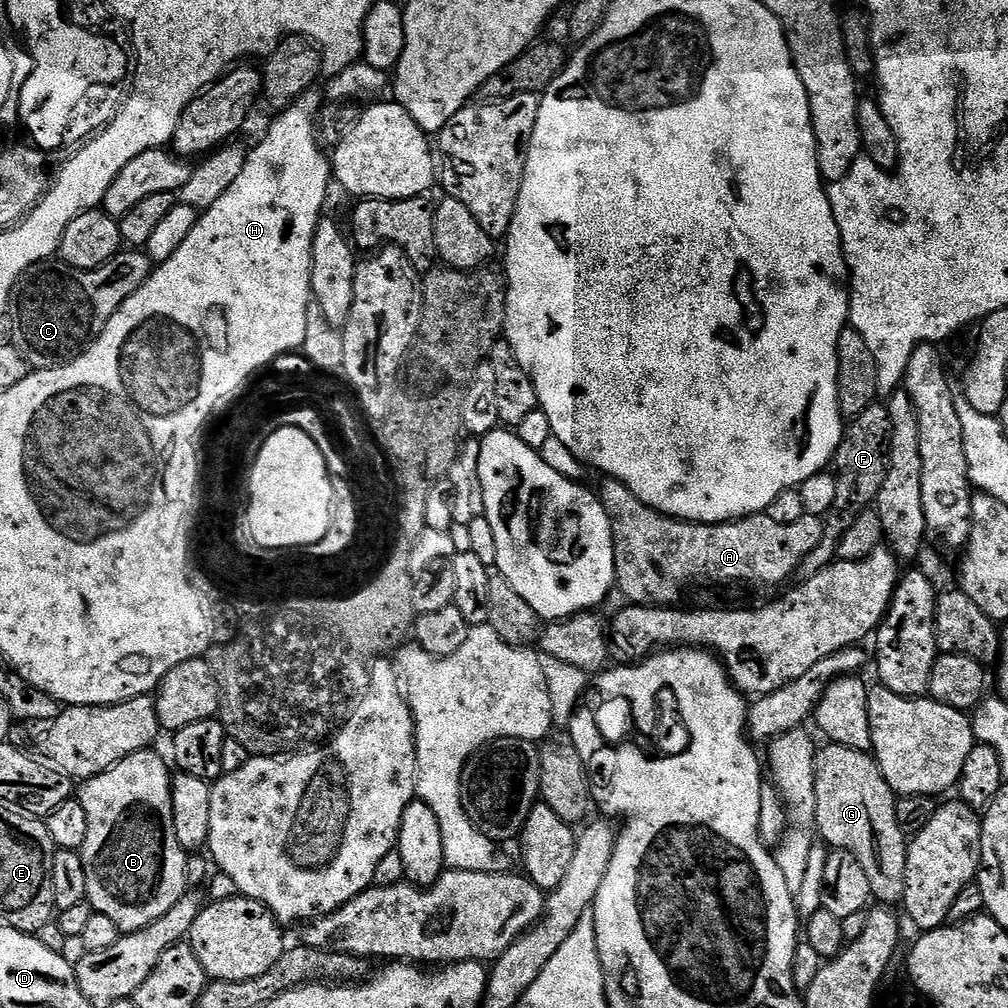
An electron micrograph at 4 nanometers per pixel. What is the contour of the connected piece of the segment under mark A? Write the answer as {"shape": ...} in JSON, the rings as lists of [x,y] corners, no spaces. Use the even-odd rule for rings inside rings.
{"shape":[[[611,478],[603,481],[605,484],[598,488],[598,495],[602,506],[606,510],[606,514],[610,518],[610,526],[612,527],[612,541],[614,542],[614,562],[616,563],[616,579],[615,587],[620,588],[620,592],[625,596],[628,604],[647,605],[651,602],[656,606],[672,606],[677,603],[676,600],[680,596],[683,588],[688,588],[691,584],[784,584],[793,575],[797,575],[801,562],[808,557],[814,549],[819,546],[824,537],[825,521],[818,516],[804,515],[798,518],[798,522],[774,522],[774,518],[770,518],[766,514],[757,514],[755,516],[743,516],[741,520],[727,520],[724,524],[696,524],[692,520],[673,520],[670,516],[663,516],[661,512],[656,512],[652,508],[648,508],[640,501],[626,485]]]}

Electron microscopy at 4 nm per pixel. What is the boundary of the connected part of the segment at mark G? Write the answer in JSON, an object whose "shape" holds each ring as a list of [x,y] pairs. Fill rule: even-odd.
{"shape":[[[831,742],[825,745],[816,753],[815,831],[819,839],[821,836],[829,844],[829,849],[854,854],[862,870],[866,870],[866,878],[870,878],[873,897],[881,905],[895,905],[895,900],[897,903],[904,898],[909,846],[896,817],[898,796],[892,792],[882,770],[868,752]]]}

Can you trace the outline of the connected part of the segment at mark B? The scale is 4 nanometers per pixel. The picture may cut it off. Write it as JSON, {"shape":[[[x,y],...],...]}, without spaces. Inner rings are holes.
{"shape":[[[156,750],[130,754],[110,770],[83,781],[78,788],[78,799],[90,822],[86,842],[79,849],[86,870],[86,900],[92,905],[93,912],[101,912],[106,914],[106,918],[111,918],[120,927],[121,933],[137,932],[150,926],[165,916],[170,906],[174,906],[174,902],[178,902],[178,898],[182,898],[190,888],[189,853],[178,842],[178,834],[174,834],[173,773],[168,772],[169,761],[165,760]]]}

